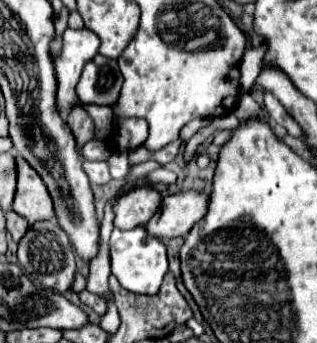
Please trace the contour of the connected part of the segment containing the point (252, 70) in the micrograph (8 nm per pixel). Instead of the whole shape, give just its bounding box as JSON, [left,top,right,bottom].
[241,43,267,93]

